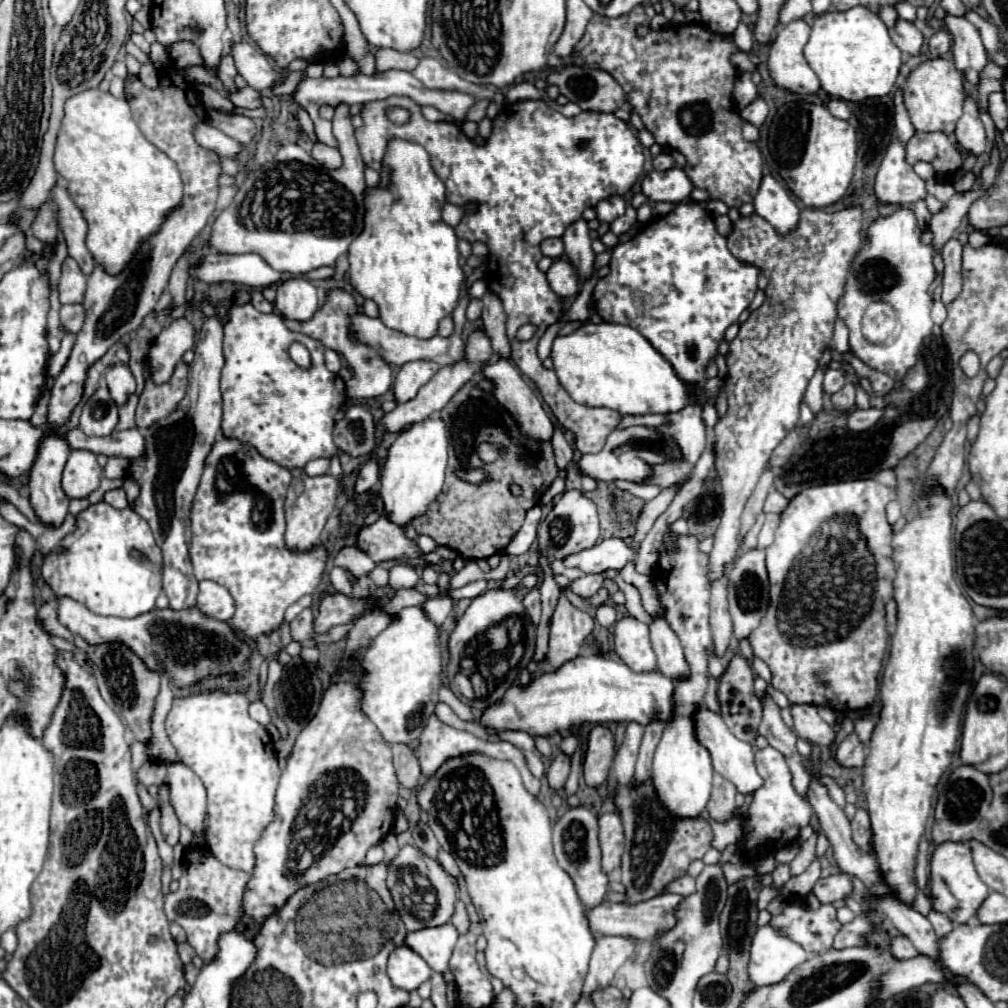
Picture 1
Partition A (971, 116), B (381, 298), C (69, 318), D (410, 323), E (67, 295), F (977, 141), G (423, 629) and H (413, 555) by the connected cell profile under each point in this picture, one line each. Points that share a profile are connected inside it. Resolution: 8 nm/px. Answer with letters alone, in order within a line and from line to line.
A F
B D
C
E
G
H

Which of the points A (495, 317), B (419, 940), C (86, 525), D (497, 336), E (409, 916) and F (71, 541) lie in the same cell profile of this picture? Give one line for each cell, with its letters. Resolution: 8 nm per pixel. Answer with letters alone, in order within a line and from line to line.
A D
B
C F
E

